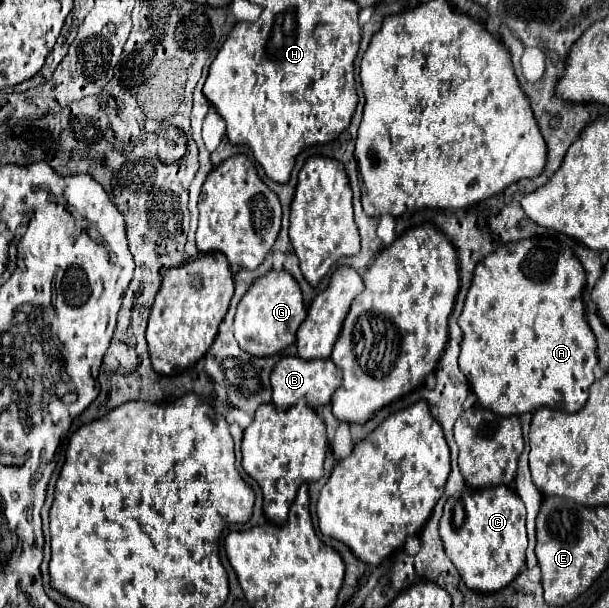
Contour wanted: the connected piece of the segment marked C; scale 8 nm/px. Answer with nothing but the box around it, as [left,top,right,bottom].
[439,485,527,591]

